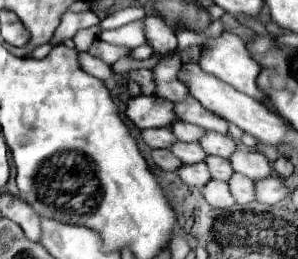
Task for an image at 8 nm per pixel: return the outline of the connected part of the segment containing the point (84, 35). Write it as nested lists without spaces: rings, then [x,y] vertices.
[[[96,25],[96,27],[90,27],[90,29],[78,31],[78,33],[72,37],[72,41],[74,41],[74,45],[76,45],[78,51],[88,51],[88,47],[92,45],[92,41],[94,41],[98,35],[100,35],[100,27]]]

